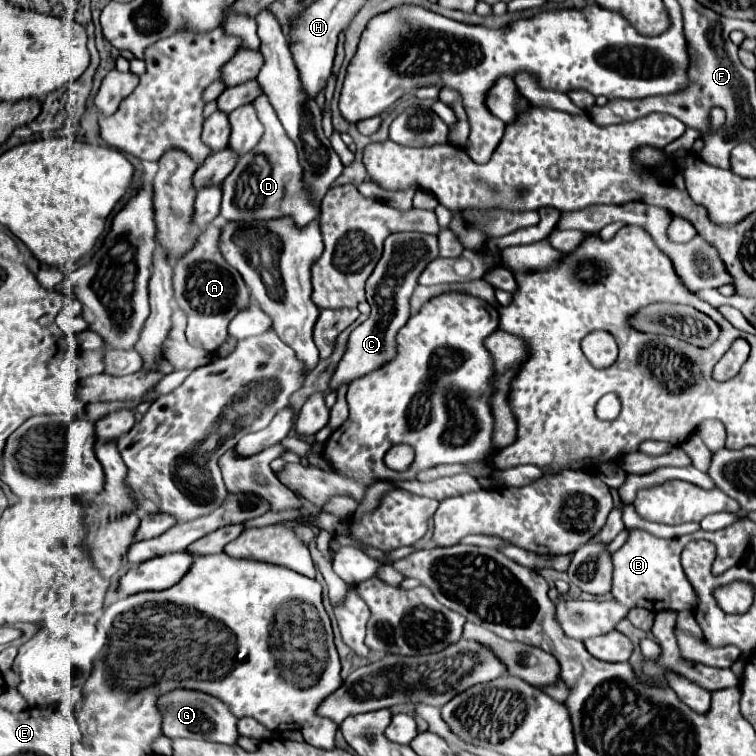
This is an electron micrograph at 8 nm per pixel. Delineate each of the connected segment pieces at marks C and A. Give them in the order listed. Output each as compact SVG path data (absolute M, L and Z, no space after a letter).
M395 233L385 239L383 255L373 269L371 277L367 279L367 301L371 305L371 315L367 321L363 321L359 327L355 327L347 339L347 349L343 359L339 361L331 381L329 389L337 391L341 385L349 385L351 381L359 379L361 375L367 375L375 371L377 367L383 367L397 355L397 333L399 327L405 325L409 319L409 297L417 285L417 279L421 271L439 255L437 249L437 237L435 235L423 235L423 233Z
M209 225L199 233L197 243L177 259L173 271L175 303L187 315L187 341L209 353L215 353L215 349L227 339L227 323L231 317L249 303L245 281L217 251L217 235L219 229L215 225Z

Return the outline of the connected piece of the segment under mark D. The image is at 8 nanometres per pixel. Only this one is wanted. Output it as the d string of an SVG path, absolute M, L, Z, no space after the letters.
M261 93L251 105L255 107L259 121L263 123L265 133L257 143L257 147L247 155L243 155L237 161L237 167L231 171L231 175L221 183L223 203L219 215L225 221L255 221L255 219L273 219L281 215L291 215L297 225L307 225L311 219L319 215L319 209L313 207L311 195L305 193L295 143L287 137L265 93Z

